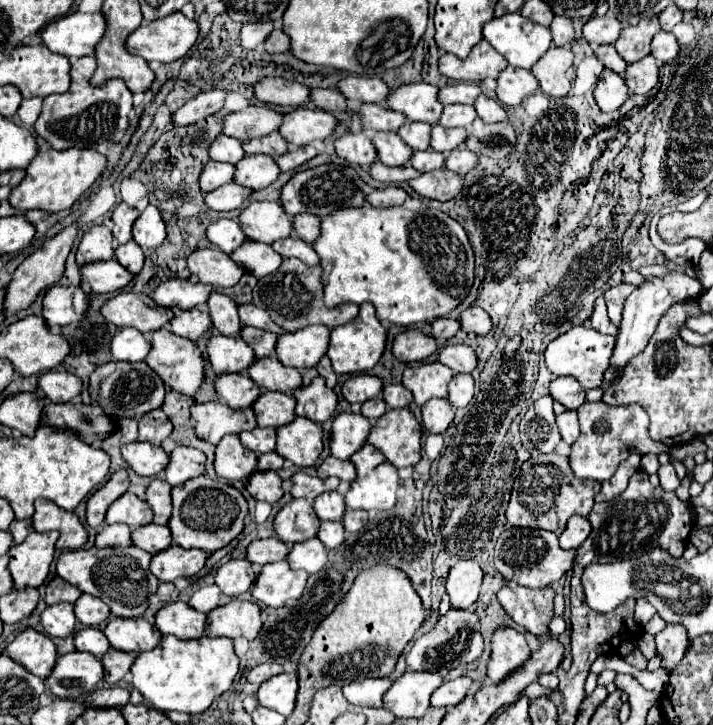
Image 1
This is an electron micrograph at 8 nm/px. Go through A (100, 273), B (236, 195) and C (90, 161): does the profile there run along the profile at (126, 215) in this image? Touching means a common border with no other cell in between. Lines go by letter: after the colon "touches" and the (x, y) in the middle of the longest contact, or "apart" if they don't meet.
A: apart
B: apart
C: apart

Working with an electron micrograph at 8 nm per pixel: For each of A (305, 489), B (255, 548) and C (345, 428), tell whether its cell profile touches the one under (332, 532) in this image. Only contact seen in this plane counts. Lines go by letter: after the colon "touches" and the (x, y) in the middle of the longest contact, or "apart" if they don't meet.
A: apart
B: apart
C: apart

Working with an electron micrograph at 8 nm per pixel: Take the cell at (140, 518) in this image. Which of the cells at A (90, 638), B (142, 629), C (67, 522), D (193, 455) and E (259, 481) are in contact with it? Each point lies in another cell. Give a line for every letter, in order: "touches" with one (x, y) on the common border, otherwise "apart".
A: apart
B: apart
C: apart
D: apart
E: apart

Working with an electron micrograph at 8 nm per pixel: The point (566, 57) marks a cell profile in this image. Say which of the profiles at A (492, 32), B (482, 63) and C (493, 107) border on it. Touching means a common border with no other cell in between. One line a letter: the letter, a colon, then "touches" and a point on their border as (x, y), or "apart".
A: touches (540, 56)
B: apart
C: apart

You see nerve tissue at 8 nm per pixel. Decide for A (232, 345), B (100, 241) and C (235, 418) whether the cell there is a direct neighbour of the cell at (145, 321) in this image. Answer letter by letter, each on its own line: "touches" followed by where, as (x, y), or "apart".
A: apart
B: apart
C: apart

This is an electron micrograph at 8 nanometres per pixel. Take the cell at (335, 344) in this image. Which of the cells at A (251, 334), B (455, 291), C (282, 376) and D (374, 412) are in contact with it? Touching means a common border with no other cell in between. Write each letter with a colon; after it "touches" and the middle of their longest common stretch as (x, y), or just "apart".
A: apart
B: touches (375, 311)
C: apart
D: apart

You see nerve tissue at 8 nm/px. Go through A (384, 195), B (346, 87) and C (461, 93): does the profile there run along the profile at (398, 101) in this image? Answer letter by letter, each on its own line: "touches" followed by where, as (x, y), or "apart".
A: apart
B: touches (386, 96)
C: touches (438, 98)

